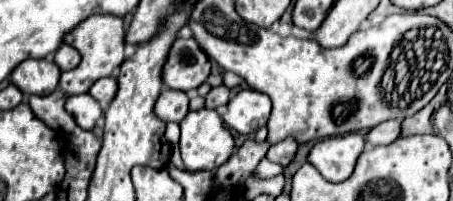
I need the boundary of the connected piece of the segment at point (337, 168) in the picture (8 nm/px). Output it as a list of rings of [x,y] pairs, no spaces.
[[[349,133],[341,137],[329,137],[313,145],[309,153],[309,163],[319,169],[319,173],[331,181],[341,183],[351,177],[357,157],[365,149],[365,135]]]

